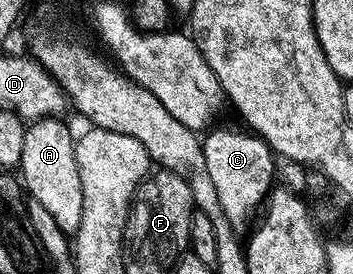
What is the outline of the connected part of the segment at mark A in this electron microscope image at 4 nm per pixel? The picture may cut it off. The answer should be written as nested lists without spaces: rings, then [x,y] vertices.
[[[52,117],[32,122],[27,127],[21,172],[30,198],[53,215],[57,225],[68,237],[75,237],[85,217],[85,193],[75,152],[77,139],[74,134],[71,136],[70,129],[63,122],[62,118]]]

